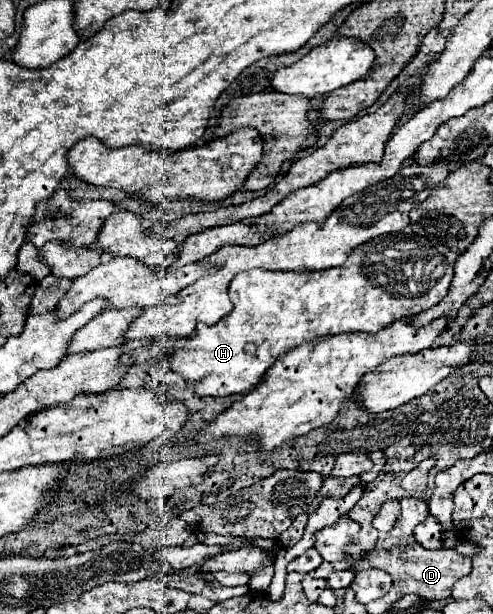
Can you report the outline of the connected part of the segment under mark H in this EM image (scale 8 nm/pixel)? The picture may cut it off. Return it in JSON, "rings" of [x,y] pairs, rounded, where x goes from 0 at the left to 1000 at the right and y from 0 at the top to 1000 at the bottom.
{"rings":[[[799,379],[759,386],[726,399],[714,406],[694,435],[657,438],[653,445],[556,445],[535,438],[483,445],[462,464],[462,480],[475,493],[471,510],[430,533],[402,526],[394,549],[377,552],[377,559],[341,581],[341,598],[373,614],[373,621],[385,624],[394,640],[406,647],[507,640],[572,575],[613,562],[617,555],[686,542],[767,542],[815,516],[844,513],[888,497],[917,461],[925,422],[929,412],[917,412],[897,399],[880,399],[860,386]]]}

